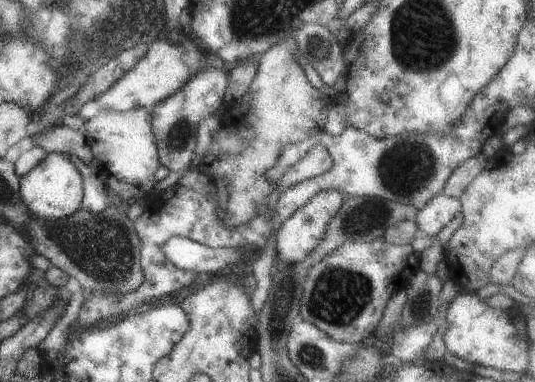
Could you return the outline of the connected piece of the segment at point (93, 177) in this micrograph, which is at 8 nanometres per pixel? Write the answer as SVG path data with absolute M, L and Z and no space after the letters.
M64 154L70 162L80 171L82 179L82 200L78 209L89 211L89 213L100 212L105 206L109 205L112 198L105 193L105 173L99 165L86 164L75 156Z

